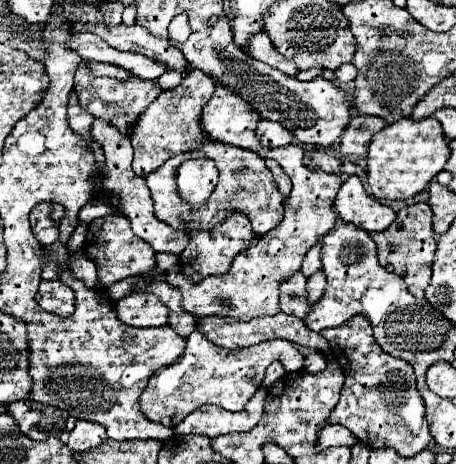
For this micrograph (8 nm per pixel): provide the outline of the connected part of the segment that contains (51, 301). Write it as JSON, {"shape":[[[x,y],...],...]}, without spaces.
{"shape":[[[41,280],[37,302],[43,310],[57,314],[59,318],[67,318],[75,310],[75,294],[61,280]]]}

